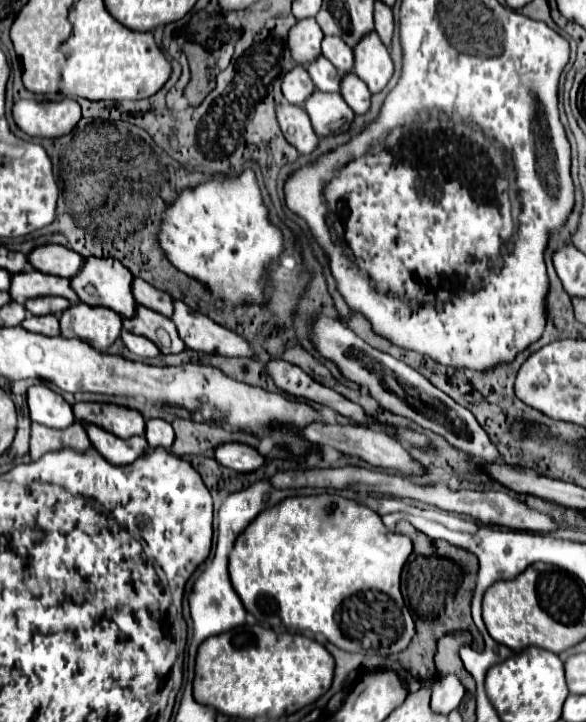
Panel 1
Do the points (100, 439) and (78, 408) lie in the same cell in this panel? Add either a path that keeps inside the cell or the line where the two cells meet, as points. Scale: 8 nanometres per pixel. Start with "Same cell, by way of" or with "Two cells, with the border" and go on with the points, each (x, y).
Two cells, with the border (82, 422), (94, 423), (121, 439), (129, 439), (129, 437), (134, 437), (135, 435), (144, 436)

